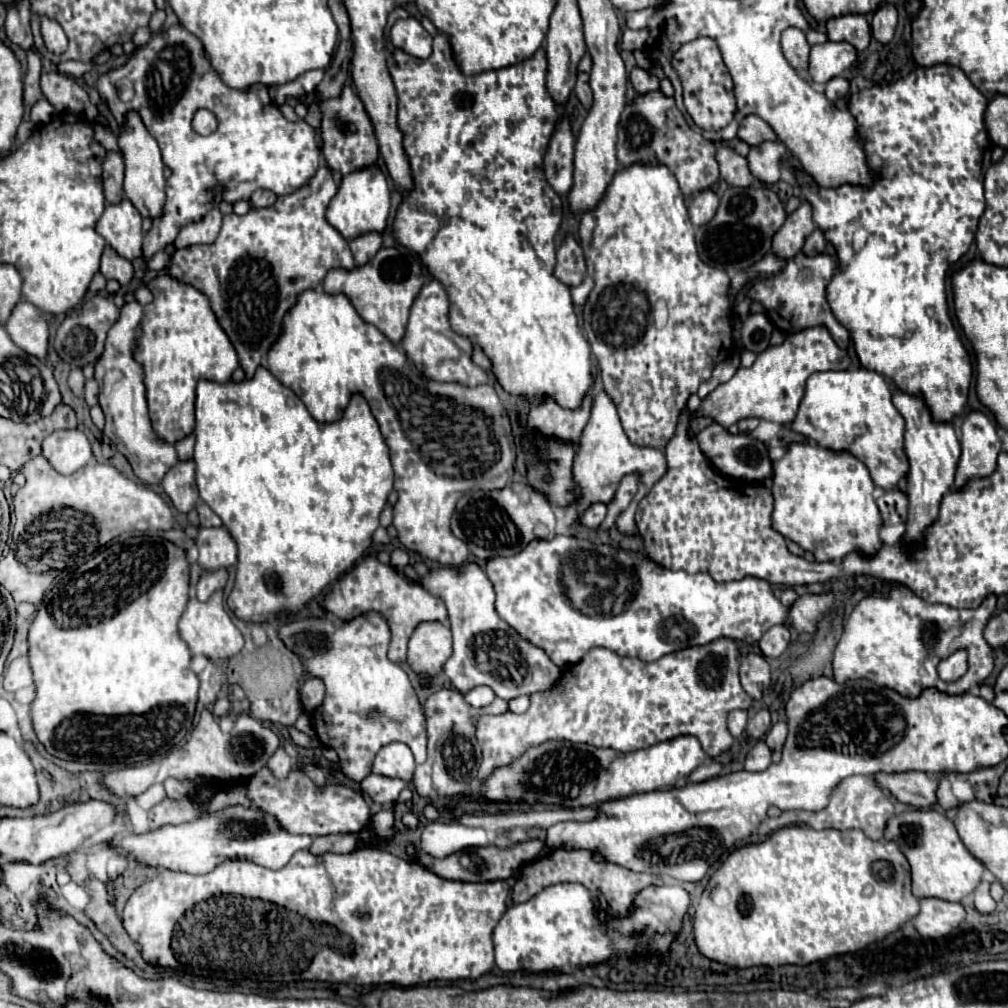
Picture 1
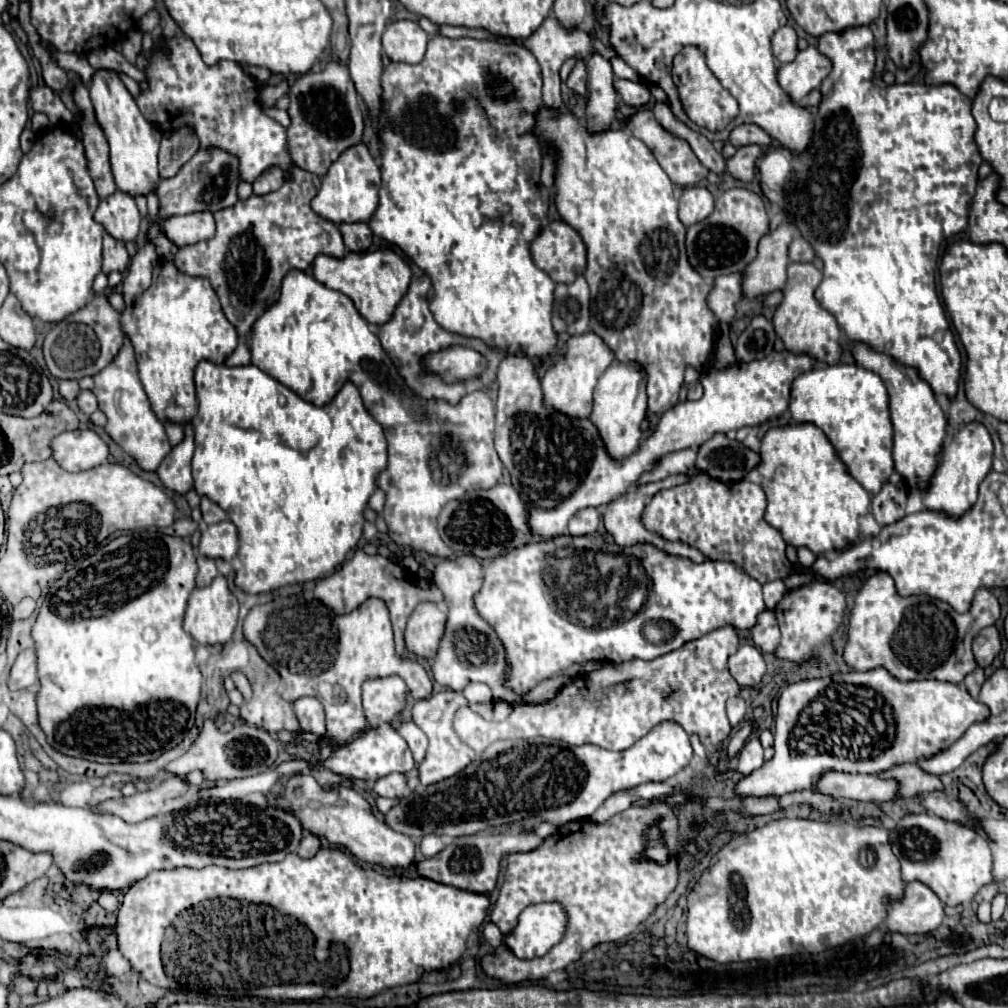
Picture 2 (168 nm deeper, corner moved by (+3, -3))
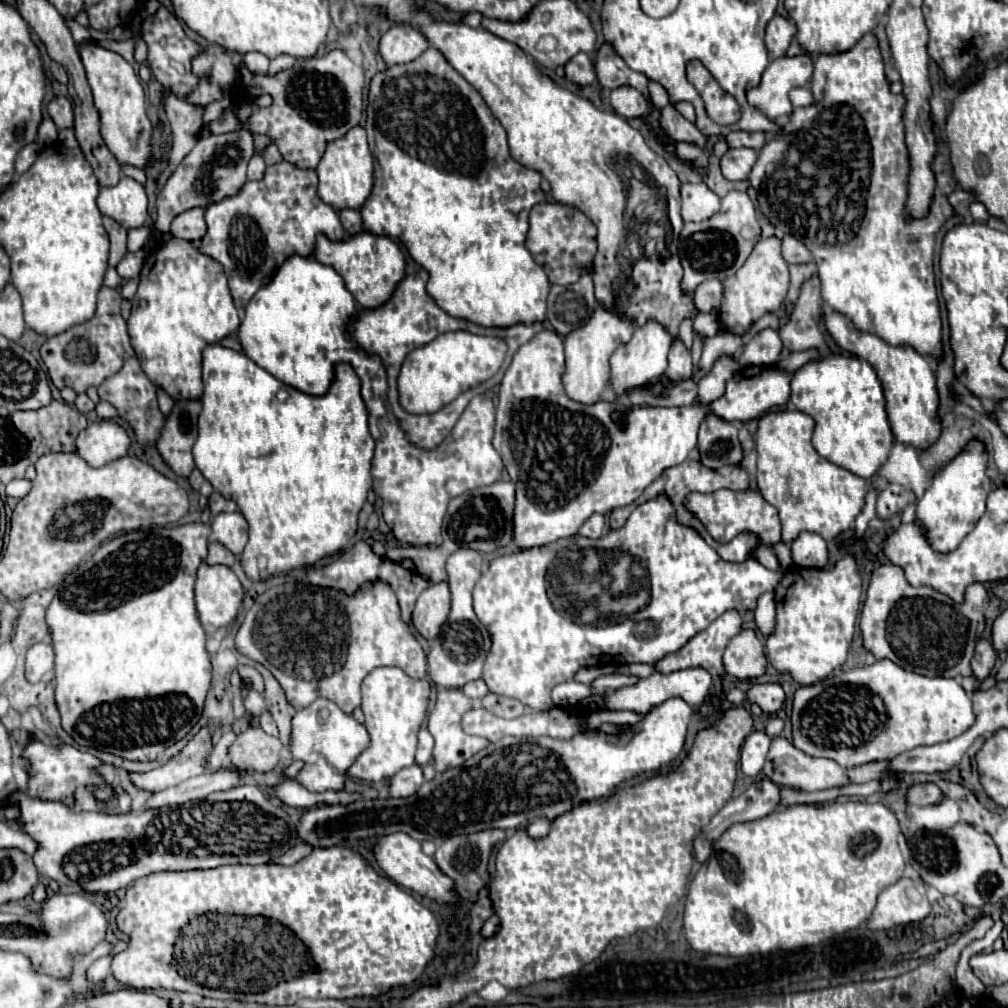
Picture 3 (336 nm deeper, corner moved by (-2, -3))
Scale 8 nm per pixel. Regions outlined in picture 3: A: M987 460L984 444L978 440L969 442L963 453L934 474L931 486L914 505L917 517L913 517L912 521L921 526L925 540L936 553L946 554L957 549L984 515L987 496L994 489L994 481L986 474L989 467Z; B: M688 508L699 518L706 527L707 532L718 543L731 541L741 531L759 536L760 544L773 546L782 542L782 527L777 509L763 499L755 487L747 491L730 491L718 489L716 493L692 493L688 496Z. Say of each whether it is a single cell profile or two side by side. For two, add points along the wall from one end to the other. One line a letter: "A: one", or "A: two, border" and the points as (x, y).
A: one
B: one

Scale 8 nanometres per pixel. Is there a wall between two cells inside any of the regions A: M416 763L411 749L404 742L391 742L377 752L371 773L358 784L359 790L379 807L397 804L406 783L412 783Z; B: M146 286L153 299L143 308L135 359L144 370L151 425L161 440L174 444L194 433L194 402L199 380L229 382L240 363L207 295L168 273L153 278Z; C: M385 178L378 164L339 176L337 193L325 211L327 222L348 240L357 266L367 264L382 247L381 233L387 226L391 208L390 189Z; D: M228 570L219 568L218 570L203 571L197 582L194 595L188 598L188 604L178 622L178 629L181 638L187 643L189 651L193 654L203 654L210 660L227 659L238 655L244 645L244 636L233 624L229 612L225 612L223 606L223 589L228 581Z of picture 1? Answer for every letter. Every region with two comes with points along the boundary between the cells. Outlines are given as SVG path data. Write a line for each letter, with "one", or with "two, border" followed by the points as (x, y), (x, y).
A: two, border (371, 773), (398, 777), (406, 782)
B: one
C: two, border (380, 233), (378, 231), (366, 231), (355, 235), (348, 241)
D: two, border (222, 589), (217, 589), (204, 600), (198, 599), (195, 594)

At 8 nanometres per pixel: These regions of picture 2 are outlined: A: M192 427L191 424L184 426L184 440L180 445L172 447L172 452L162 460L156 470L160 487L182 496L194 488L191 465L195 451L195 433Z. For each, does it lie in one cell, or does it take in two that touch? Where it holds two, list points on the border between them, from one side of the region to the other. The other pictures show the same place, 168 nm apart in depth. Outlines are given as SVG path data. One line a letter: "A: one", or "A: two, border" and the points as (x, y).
A: one

